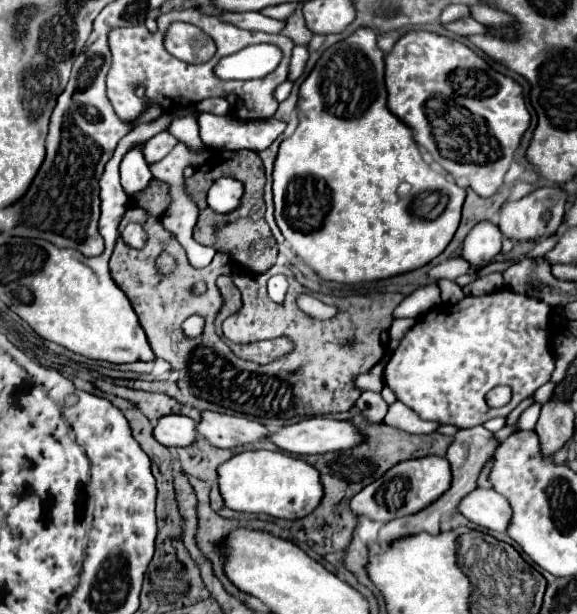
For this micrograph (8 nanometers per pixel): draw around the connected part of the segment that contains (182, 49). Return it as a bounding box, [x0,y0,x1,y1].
[165,23,216,63]

